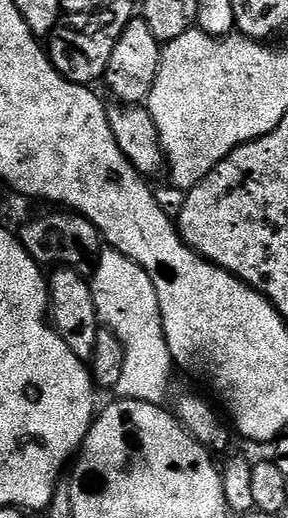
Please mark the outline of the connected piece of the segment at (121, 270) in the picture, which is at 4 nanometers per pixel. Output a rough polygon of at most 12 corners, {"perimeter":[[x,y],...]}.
{"perimeter":[[107,247],[89,280],[125,347],[114,392],[163,405],[173,362],[153,279]]}

